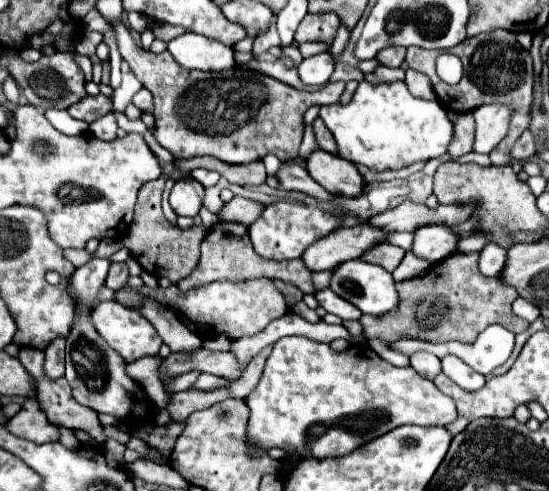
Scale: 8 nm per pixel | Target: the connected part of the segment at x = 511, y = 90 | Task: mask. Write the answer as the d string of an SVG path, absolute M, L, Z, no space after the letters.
M493 30L489 34L477 34L473 38L465 38L465 42L453 46L453 50L451 50L451 54L455 54L463 62L463 68L465 68L463 80L455 86L449 86L443 80L439 80L439 76L435 72L435 60L439 54L443 54L443 52L441 50L421 50L417 46L411 46L411 48L407 48L405 60L407 60L409 68L423 72L431 78L437 100L445 110L469 112L481 104L493 104L493 102L505 102L511 108L515 108L515 116L511 118L509 134L489 154L491 164L495 164L495 166L511 164L513 162L513 156L511 156L513 144L523 134L523 130L529 128L529 120L531 120L529 118L529 108L531 108L531 100L533 100L531 54L515 40L515 34L509 30Z

